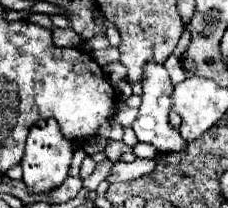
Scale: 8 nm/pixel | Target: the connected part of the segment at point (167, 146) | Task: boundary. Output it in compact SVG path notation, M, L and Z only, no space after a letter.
M149 62L145 66L143 72L143 94L141 94L141 106L139 106L139 116L133 122L133 130L139 138L139 142L149 142L153 144L159 152L183 152L183 148L187 148L187 140L183 140L183 136L179 136L179 130L175 126L171 126L169 118L167 118L167 110L171 110L171 92L173 92L173 84L169 80L167 70L163 68L163 64L153 64Z

